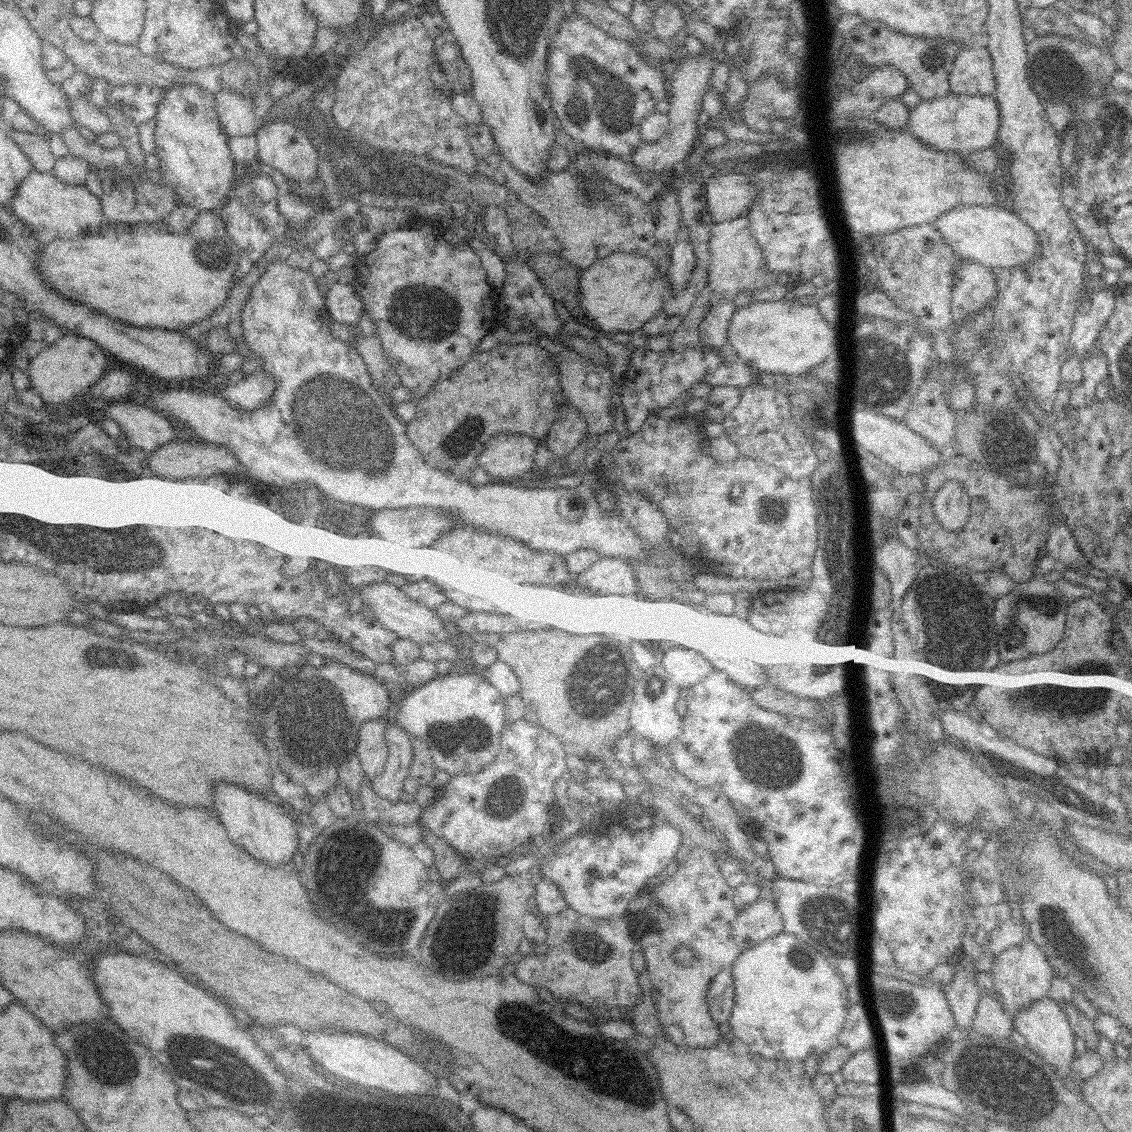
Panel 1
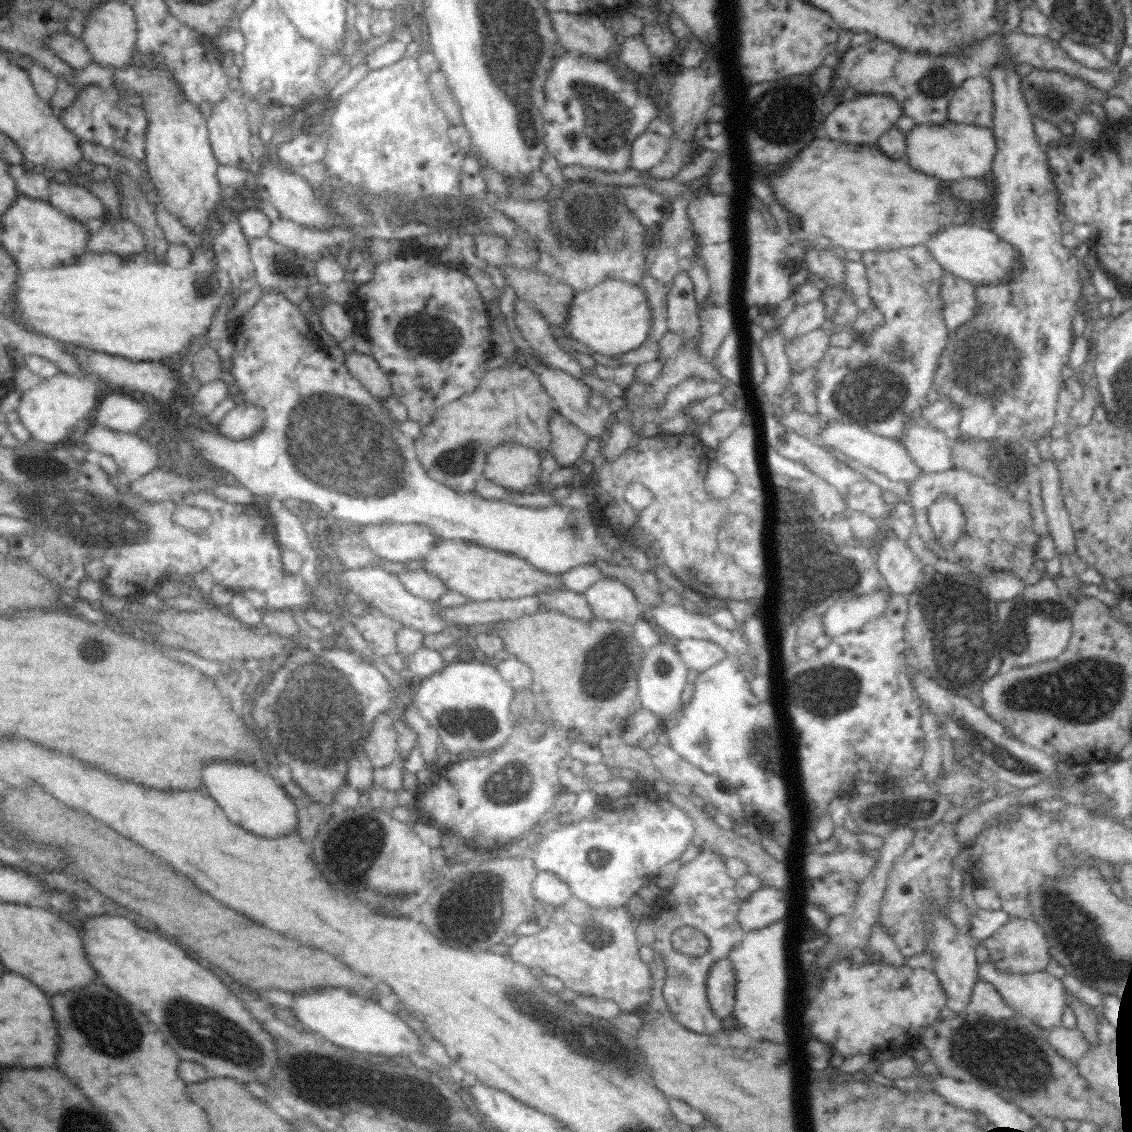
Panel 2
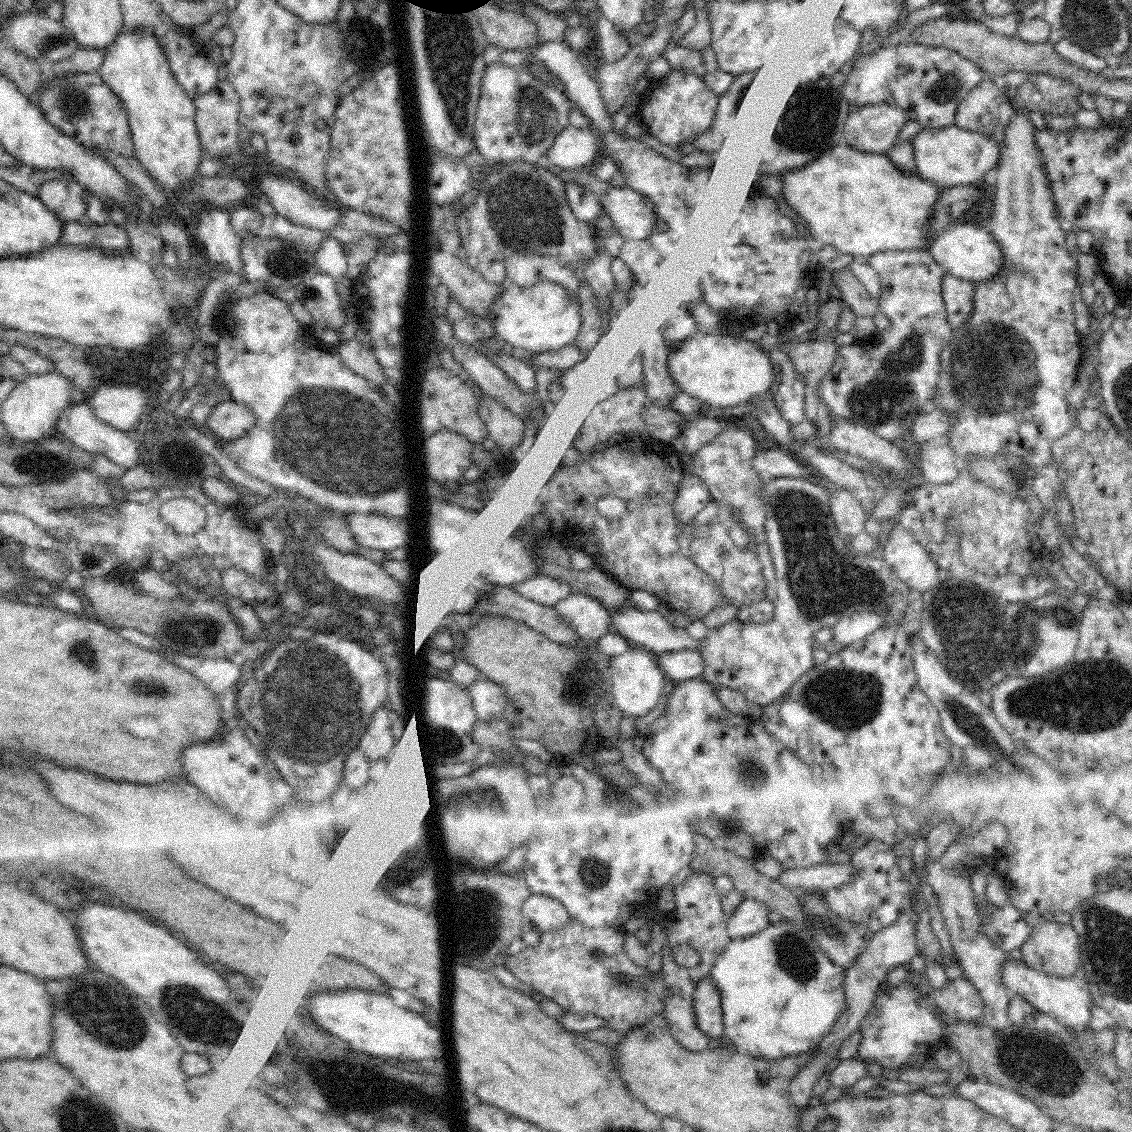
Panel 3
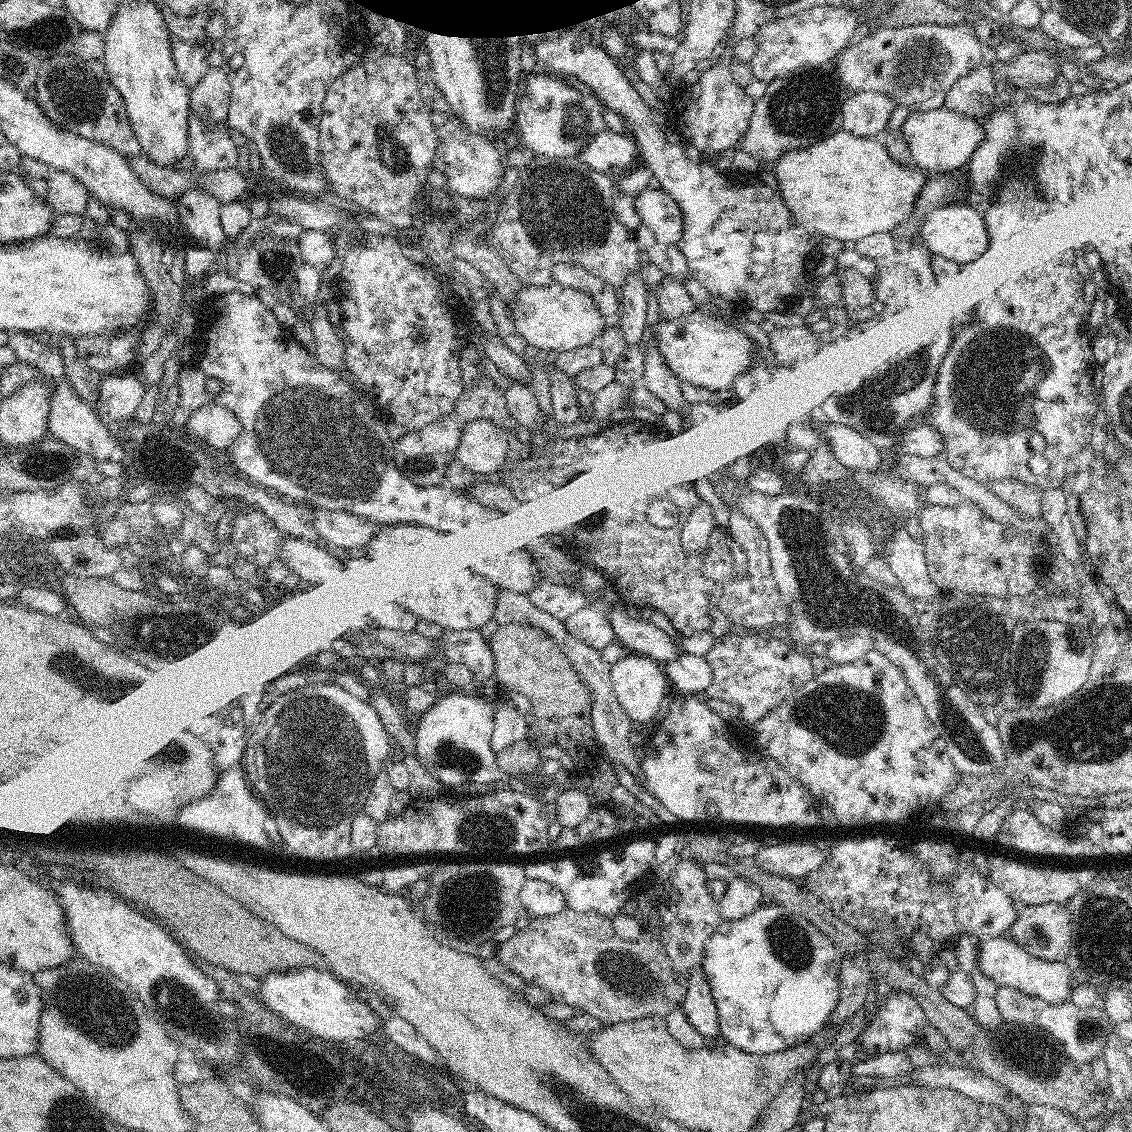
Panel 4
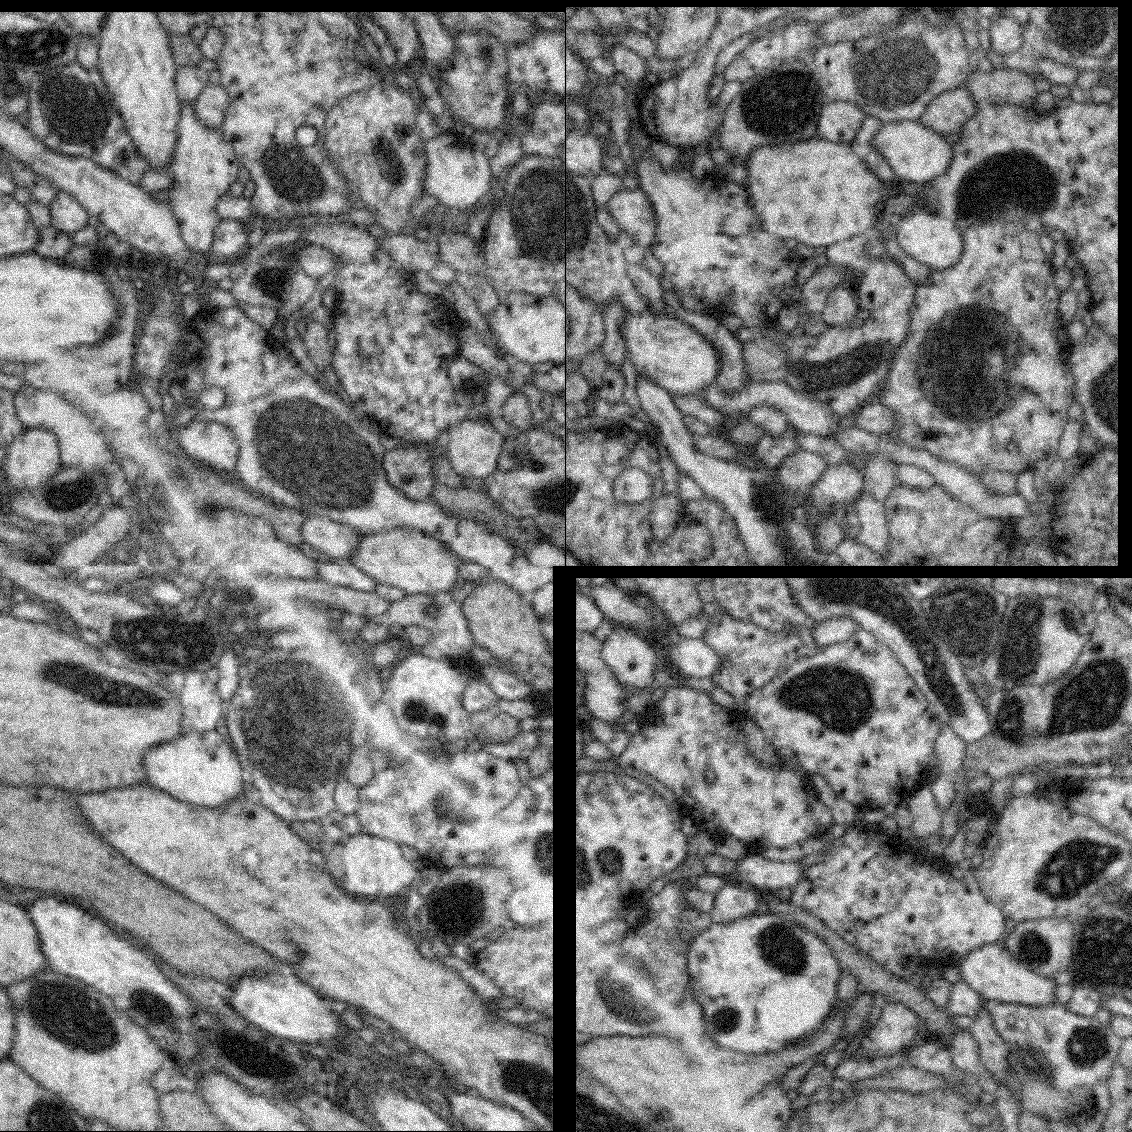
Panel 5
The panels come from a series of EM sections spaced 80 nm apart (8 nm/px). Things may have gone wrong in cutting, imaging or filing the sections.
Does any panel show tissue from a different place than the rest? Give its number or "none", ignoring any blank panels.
none

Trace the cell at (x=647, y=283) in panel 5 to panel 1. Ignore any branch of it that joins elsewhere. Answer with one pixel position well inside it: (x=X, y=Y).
(x=715, y=328)

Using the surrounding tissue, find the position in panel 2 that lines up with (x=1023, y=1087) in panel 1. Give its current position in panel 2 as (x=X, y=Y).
(x=1017, y=1059)

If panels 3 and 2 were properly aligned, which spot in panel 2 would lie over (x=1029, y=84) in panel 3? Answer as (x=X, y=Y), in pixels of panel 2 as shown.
(x=1021, y=81)

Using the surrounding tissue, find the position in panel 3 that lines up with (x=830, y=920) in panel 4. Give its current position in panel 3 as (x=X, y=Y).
(x=837, y=936)

